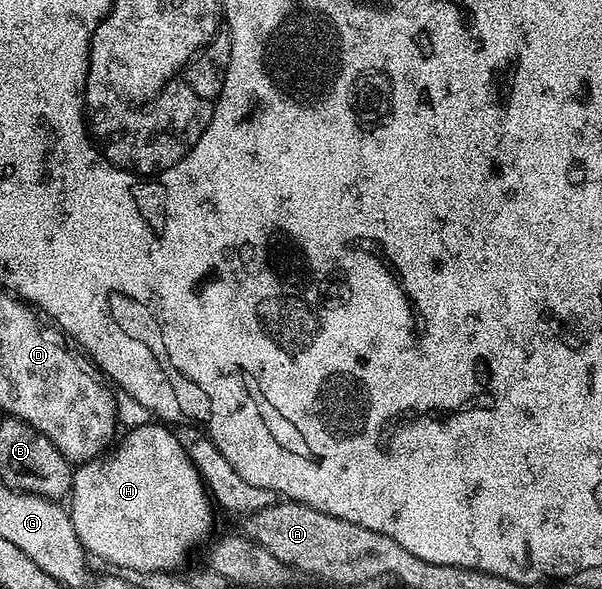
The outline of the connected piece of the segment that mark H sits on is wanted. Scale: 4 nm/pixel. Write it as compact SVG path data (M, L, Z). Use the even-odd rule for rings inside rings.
M152 422L145 426L132 428L126 433L127 437L123 441L120 439L106 454L86 460L78 465L71 474L71 491L69 493L69 511L73 530L77 530L77 538L81 538L81 546L92 557L104 560L107 564L116 564L119 568L128 568L131 572L171 572L174 568L179 568L187 560L187 555L202 542L212 535L211 527L215 524L215 512L211 496L208 495L204 487L203 478L197 466L194 465L188 452L188 445L182 444L171 432L172 429L163 422Z

